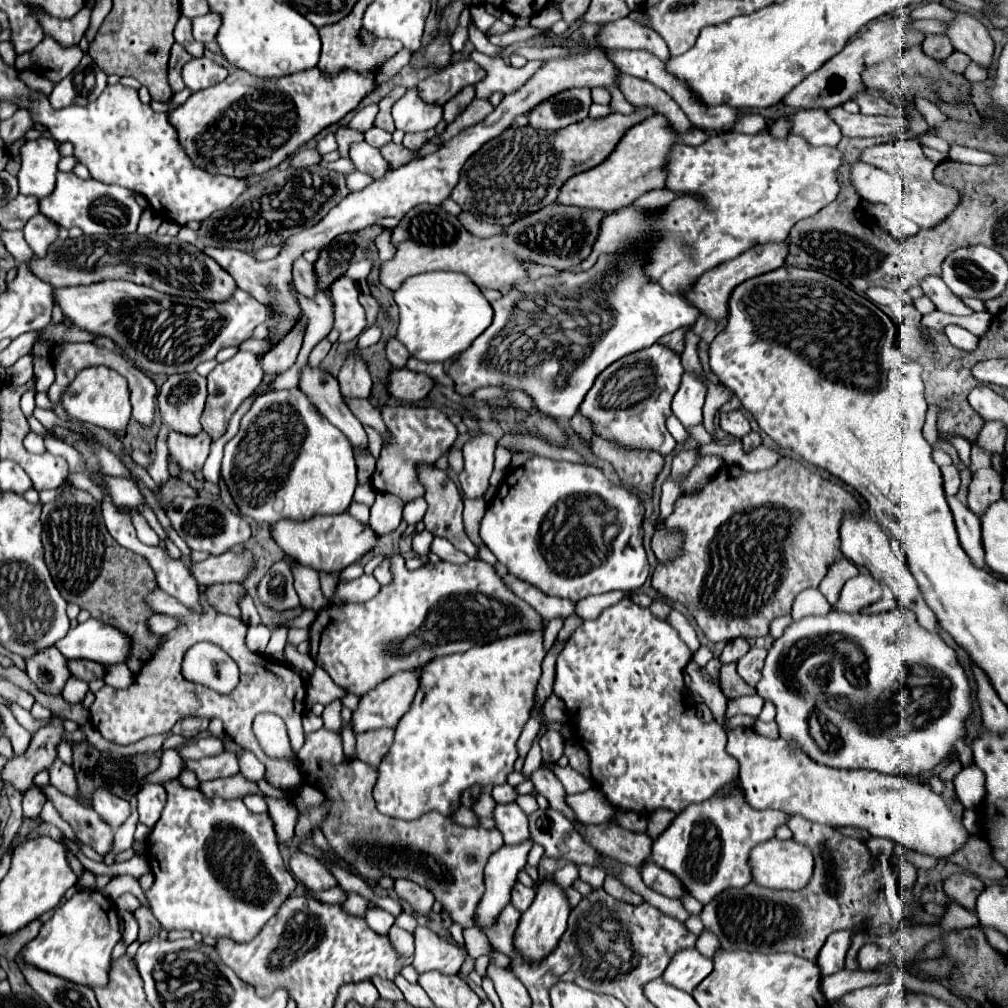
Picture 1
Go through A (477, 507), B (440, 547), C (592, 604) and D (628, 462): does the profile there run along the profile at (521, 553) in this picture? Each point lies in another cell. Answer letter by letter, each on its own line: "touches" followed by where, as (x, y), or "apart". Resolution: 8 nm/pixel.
A: touches (479, 526)
B: apart
C: touches (602, 593)
D: touches (629, 488)

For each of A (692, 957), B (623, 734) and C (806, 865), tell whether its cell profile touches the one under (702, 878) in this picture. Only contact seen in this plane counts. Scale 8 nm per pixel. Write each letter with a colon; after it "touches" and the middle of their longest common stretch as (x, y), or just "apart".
A: apart
B: touches (694, 803)
C: touches (749, 854)

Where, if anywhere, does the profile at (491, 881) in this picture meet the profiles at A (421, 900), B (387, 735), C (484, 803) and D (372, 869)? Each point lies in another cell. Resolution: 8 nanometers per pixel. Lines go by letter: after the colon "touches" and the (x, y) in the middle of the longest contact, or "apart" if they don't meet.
A: apart
B: apart
C: apart
D: touches (484, 884)

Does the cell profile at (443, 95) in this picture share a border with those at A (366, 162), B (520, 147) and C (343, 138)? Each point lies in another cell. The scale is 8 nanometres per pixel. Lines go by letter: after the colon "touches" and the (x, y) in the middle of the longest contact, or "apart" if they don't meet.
A: apart
B: apart
C: apart

